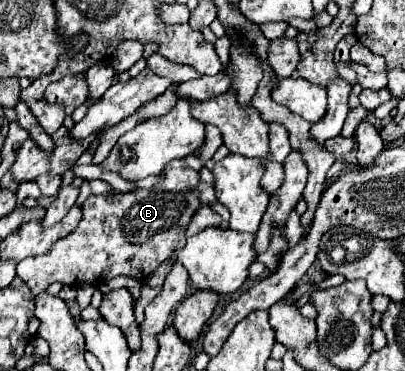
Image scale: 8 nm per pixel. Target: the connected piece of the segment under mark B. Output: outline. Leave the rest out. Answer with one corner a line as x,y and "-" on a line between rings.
180,159
164,169
164,181
154,189
136,189
132,193
116,191
116,195
110,195
110,201
108,195
90,195
82,205
78,227
54,243
46,255
20,261
16,267
18,277
30,287
34,297
44,293
54,281
62,285
82,285
108,281
118,275
132,277
140,283
138,319
144,319
144,307
160,295
160,289
152,289
146,281
150,273
170,257
170,253
184,247
186,227
200,207
198,197
192,193
198,181
198,171
190,169
184,159

